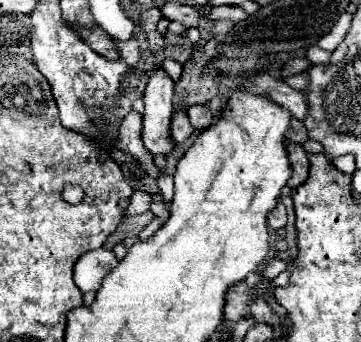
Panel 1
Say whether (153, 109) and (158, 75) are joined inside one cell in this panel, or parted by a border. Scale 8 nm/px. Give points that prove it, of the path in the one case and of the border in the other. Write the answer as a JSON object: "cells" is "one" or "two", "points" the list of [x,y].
{"cells":"one","points":[[155,92]]}

